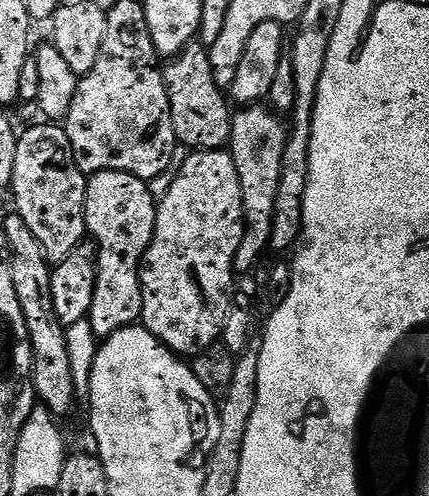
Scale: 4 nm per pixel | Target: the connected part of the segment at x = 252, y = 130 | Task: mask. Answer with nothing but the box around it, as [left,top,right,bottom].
[229,103,288,275]

